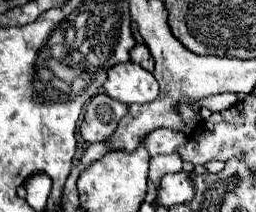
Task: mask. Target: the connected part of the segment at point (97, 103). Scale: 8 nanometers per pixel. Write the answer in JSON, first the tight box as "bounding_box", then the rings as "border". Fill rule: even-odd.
{"bounding_box":[81,94,127,142],"border":[[[97,94],[87,104],[85,120],[81,124],[81,136],[87,142],[103,142],[107,140],[121,118],[127,114],[127,106],[109,98],[107,94]]]}

